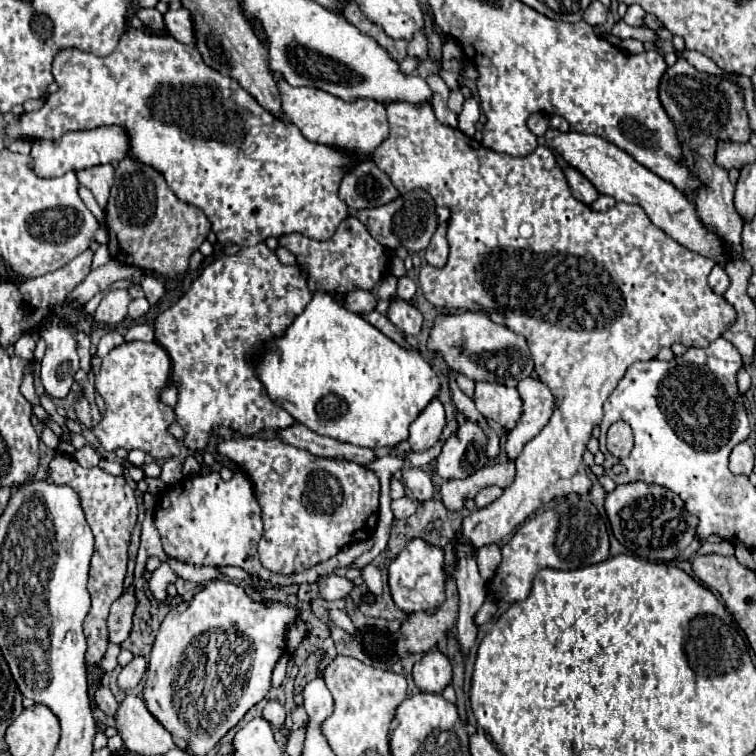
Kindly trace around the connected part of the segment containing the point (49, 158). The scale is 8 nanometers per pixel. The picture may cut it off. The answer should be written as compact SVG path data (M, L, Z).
M97 127L91 131L71 131L59 137L57 141L37 139L31 147L31 169L37 177L51 179L61 177L67 171L81 171L101 163L115 163L125 159L129 137L121 127Z

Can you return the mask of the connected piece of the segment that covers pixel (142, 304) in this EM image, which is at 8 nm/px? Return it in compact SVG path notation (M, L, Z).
M143 297L143 299L133 299L131 305L129 305L129 317L131 317L131 319L143 317L147 311L149 311L149 303L147 303L145 297Z

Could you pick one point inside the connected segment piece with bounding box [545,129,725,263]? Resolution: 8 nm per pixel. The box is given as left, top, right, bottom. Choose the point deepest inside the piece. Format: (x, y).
(615, 173)

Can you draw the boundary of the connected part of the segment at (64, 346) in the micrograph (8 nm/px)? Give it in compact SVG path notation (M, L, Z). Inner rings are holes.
M57 317L41 327L41 335L47 343L47 351L41 361L41 383L53 399L67 397L75 383L73 375L79 369L79 357L73 333L73 325L67 329L59 327Z

